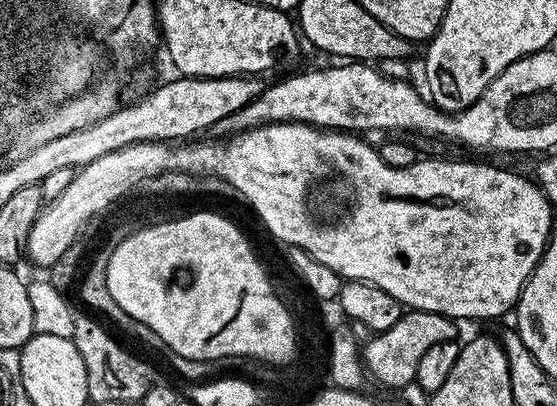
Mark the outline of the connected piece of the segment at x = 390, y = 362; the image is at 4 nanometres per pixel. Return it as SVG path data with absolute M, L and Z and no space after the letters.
M402 310L399 321L391 325L391 329L376 332L363 347L363 362L371 379L382 383L385 387L404 389L416 380L416 369L419 359L427 349L443 342L451 342L458 338L458 324L443 313L430 311Z

